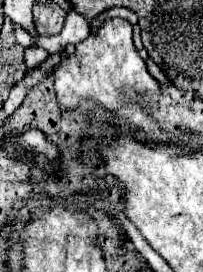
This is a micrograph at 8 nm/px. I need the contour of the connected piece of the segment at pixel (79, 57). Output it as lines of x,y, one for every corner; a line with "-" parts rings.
110,18
100,26
96,36
88,36
84,42
76,44
76,52
68,58
62,58
62,64
54,70
56,96
64,110
76,110
84,98
90,98
92,102
100,104
112,118
120,116
134,128
158,136
162,132
160,122
146,106
142,106
142,100
132,98
132,94
142,96
144,92
160,92
160,84
148,74
144,60
134,48
132,30
134,28
128,20

